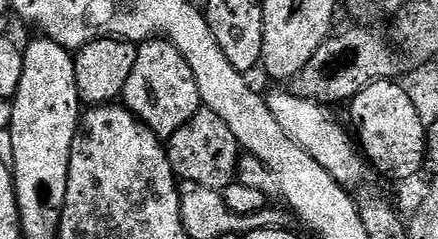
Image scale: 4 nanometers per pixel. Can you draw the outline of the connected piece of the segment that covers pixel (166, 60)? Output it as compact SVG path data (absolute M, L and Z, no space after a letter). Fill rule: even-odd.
M161 37L148 39L138 47L136 65L132 65L132 73L128 76L120 99L139 121L146 123L148 129L152 129L152 133L156 133L158 138L163 141L169 141L172 133L176 133L176 129L180 129L180 125L192 121L192 117L196 117L196 113L203 110L200 85L196 85L192 65L188 65L184 53L180 53L180 49L176 49L176 45L172 45L167 39Z

